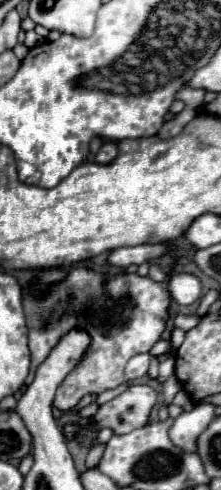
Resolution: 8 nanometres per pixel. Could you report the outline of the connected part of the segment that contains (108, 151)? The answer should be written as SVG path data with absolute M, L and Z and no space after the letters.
M106 141L106 143L102 145L102 149L98 151L98 155L96 155L96 161L102 163L102 165L108 165L108 163L112 163L116 157L118 157L118 147L116 147L116 143Z

